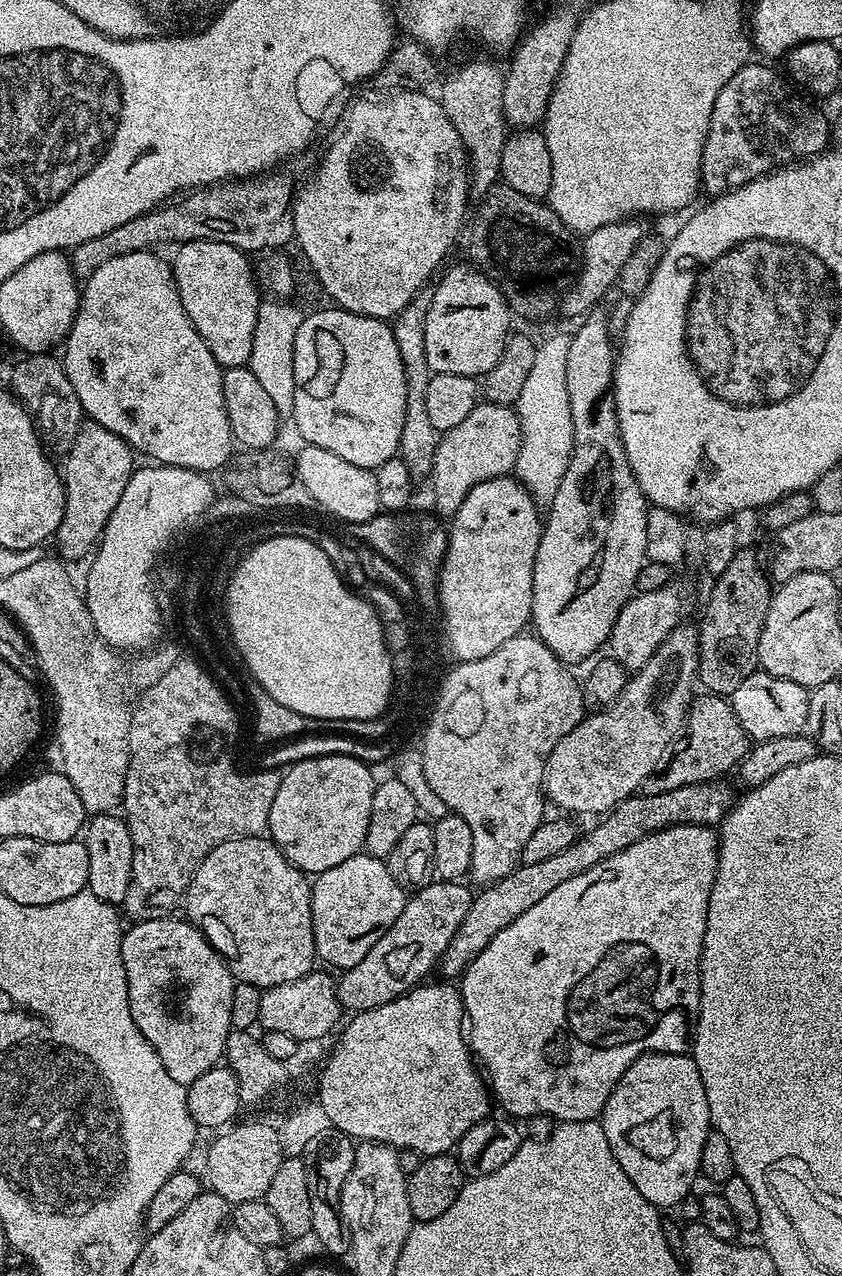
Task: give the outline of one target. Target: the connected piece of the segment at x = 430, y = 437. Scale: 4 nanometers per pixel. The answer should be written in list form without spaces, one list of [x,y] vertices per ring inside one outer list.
[[[425,286],[414,294],[412,300],[391,321],[394,342],[398,342],[398,354],[402,354],[402,370],[406,370],[406,418],[402,422],[399,458],[406,462],[413,481],[431,477],[438,434],[430,426],[426,411],[426,386],[434,375],[426,362],[426,314],[432,301],[432,288]]]

